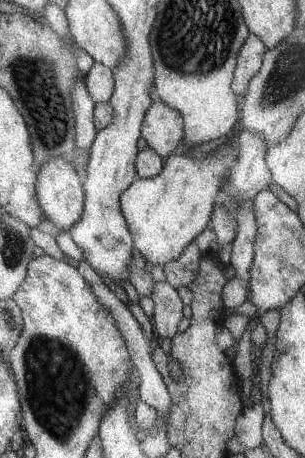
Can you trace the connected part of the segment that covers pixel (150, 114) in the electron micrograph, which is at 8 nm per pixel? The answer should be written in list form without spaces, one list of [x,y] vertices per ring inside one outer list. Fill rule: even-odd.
[[[155,98],[144,113],[140,134],[146,144],[165,159],[183,139],[183,126],[180,113]]]

